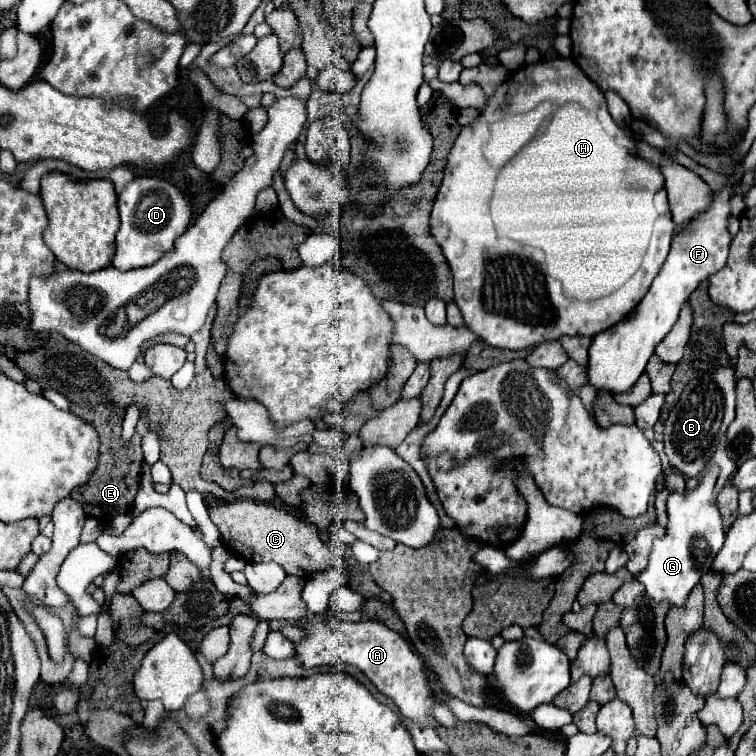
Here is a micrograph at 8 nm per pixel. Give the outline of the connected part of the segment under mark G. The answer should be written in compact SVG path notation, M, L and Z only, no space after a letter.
M709 467L693 491L685 489L685 493L671 493L667 499L667 531L661 539L653 541L649 563L637 577L645 585L647 595L657 603L669 601L671 605L681 607L687 601L691 589L699 583L703 571L711 569L713 559L725 541L723 519L713 497L717 475L719 467Z

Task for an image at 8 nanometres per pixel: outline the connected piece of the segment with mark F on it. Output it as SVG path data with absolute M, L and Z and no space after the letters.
M725 185L721 191L713 191L713 203L705 211L697 213L691 221L679 227L677 235L673 237L669 257L659 275L655 277L649 293L641 299L641 303L623 321L593 337L587 367L589 383L593 387L607 389L611 393L629 391L629 387L633 387L633 383L645 371L645 365L649 357L655 353L655 347L675 325L681 305L707 277L725 267L731 243L727 221L731 215L729 201L733 193L733 185Z

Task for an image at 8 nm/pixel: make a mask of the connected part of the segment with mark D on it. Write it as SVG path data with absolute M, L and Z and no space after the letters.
M137 177L119 195L121 227L115 237L111 265L119 271L149 267L175 249L175 239L185 233L191 221L191 203L171 183L157 177Z

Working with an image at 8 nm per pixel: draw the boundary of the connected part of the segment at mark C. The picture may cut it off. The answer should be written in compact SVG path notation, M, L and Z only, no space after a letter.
M235 501L235 503L223 503L209 507L209 515L217 529L221 531L223 545L229 547L229 553L235 553L243 557L245 561L261 563L261 561L273 561L285 569L287 575L297 575L307 579L313 575L313 571L325 569L325 567L343 567L343 557L329 549L317 535L317 527L311 523L299 521L297 517L289 515L287 511L281 511L269 503L261 501Z

